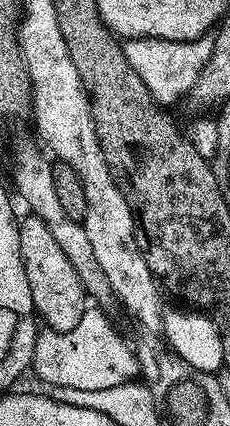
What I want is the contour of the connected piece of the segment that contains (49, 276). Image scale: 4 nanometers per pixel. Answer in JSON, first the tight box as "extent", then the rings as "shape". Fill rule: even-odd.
{"extent":[18,215,88,333],"shape":[[[26,215],[26,218],[21,218],[18,238],[20,259],[24,263],[24,275],[28,275],[28,291],[32,291],[35,314],[47,329],[61,333],[72,331],[88,308],[88,294],[80,283],[80,275],[76,275],[76,267],[72,267],[68,255],[64,255],[52,231],[48,231],[39,217]]]}

